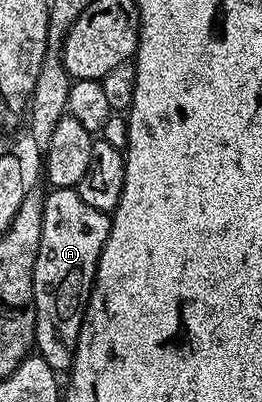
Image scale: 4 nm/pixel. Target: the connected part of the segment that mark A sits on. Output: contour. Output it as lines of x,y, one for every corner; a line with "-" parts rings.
58,187
49,190
44,197
42,213
42,237
38,241
38,257
34,261
34,305
36,306
35,350
57,373
67,373
72,369
76,338
80,332
80,321
92,292
92,282
96,276
96,266
102,249
108,240
112,220
94,205
86,205
75,187

